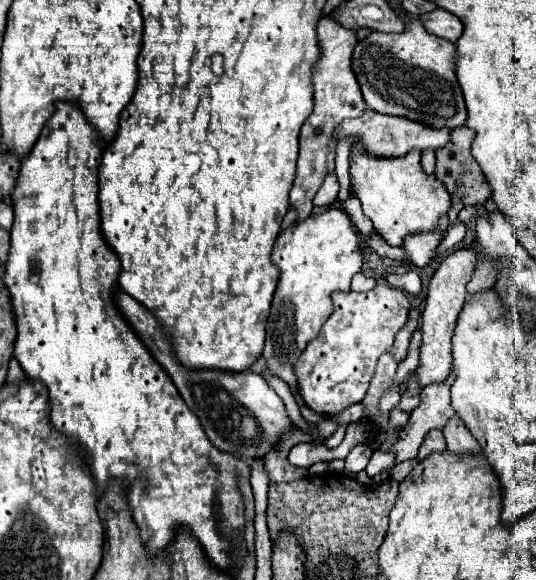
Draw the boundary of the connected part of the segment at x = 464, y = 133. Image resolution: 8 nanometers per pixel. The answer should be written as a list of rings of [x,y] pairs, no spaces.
[[[468,126],[456,128],[450,136],[450,142],[440,148],[436,152],[436,172],[434,176],[446,186],[446,190],[458,198],[464,206],[478,206],[478,204],[486,204],[486,200],[490,198],[490,186],[484,178],[484,174],[480,172],[478,162],[472,158],[470,154],[470,144],[474,140],[474,132]]]

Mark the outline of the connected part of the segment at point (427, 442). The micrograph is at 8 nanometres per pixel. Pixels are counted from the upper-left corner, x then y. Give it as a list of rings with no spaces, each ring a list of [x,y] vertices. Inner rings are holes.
[[[432,430],[428,432],[428,436],[424,438],[422,446],[420,446],[420,452],[418,452],[418,460],[424,460],[428,454],[432,452],[444,452],[446,450],[446,440],[444,440],[444,434],[440,430]]]

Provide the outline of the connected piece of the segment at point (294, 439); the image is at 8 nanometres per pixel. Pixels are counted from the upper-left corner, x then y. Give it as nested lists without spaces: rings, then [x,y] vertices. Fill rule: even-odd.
[[[296,430],[292,436],[288,436],[286,440],[282,440],[270,454],[264,456],[264,470],[268,472],[268,478],[272,484],[278,484],[278,482],[292,482],[296,478],[302,478],[302,476],[308,476],[308,470],[306,468],[298,468],[298,466],[292,466],[286,456],[288,456],[288,450],[294,446],[294,444],[300,444],[300,442],[310,442],[312,436],[302,432],[302,430]]]

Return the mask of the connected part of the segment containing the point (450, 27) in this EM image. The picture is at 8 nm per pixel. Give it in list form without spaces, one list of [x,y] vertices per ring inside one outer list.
[[[436,8],[434,12],[428,12],[424,14],[422,18],[422,24],[424,28],[430,32],[430,34],[436,34],[444,40],[450,40],[450,42],[456,42],[458,36],[462,34],[462,22],[448,10],[442,10],[442,8]]]

